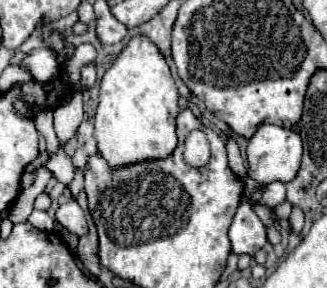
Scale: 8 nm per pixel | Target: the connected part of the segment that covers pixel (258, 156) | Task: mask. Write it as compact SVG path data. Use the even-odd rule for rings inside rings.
M264 123L258 127L258 131L248 139L246 147L246 157L248 157L248 175L254 177L260 183L288 183L294 179L300 167L300 157L302 157L302 139L296 131L292 129L282 129L278 125Z

